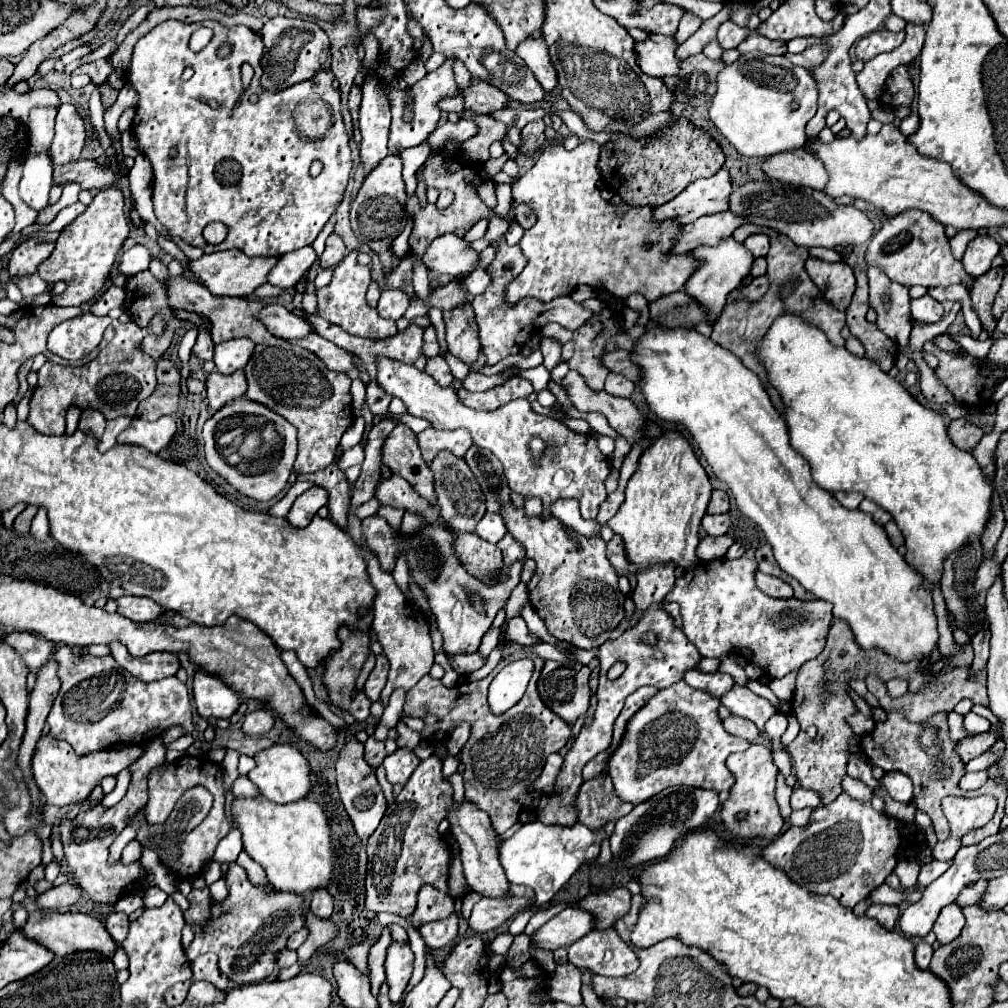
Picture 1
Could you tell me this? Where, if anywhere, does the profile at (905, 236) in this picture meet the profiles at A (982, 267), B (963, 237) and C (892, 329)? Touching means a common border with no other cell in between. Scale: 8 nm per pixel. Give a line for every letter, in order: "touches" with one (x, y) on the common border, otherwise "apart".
A: touches (965, 270)
B: touches (952, 252)
C: touches (888, 275)

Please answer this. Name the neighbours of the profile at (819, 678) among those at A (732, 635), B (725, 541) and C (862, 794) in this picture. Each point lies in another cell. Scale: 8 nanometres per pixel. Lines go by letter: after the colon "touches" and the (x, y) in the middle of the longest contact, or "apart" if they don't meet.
A: touches (824, 645)
B: apart
C: touches (841, 782)

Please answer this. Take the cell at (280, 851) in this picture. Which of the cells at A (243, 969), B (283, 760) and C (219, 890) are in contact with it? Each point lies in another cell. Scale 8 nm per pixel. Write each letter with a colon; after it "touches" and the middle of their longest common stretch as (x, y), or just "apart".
A: touches (289, 891)
B: touches (280, 803)
C: apart

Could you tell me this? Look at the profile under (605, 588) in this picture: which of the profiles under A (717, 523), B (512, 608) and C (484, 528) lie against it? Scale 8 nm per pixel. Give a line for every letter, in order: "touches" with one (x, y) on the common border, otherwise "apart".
A: apart
B: touches (527, 592)
C: touches (504, 523)

